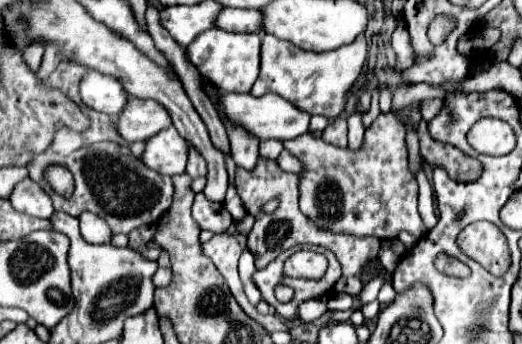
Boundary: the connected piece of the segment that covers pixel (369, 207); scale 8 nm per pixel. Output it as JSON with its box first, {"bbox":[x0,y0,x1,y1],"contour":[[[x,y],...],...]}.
{"bbox":[281,83,445,239],"contour":[[[403,83],[393,93],[393,107],[389,113],[381,113],[365,131],[365,141],[359,151],[341,149],[325,143],[311,133],[303,133],[295,139],[281,141],[283,149],[303,161],[301,211],[331,231],[343,231],[357,237],[373,235],[379,239],[397,237],[399,231],[411,233],[421,239],[427,229],[417,213],[417,181],[407,167],[405,127],[399,121],[399,111],[419,103],[423,99],[443,99],[445,89],[431,87],[427,83]]]}

